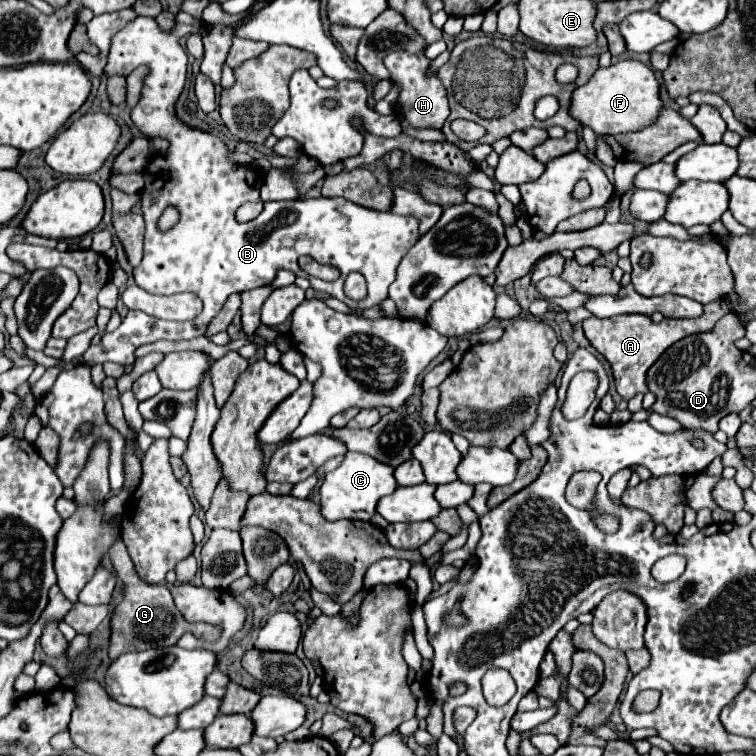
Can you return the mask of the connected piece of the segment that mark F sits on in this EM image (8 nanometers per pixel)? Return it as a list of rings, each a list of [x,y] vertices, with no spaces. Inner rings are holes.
[[[627,59],[609,67],[599,67],[585,85],[577,87],[577,91],[573,91],[569,113],[597,135],[617,135],[651,125],[657,119],[661,105],[655,73],[645,63]]]

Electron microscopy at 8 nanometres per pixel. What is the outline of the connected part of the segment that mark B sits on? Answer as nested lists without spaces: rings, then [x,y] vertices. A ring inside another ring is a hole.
[[[177,13],[173,33],[163,33],[153,17],[137,17],[113,35],[105,65],[105,75],[123,77],[139,65],[149,67],[149,73],[143,79],[141,99],[133,107],[131,119],[147,139],[161,137],[169,141],[169,147],[163,153],[157,153],[143,167],[145,185],[139,191],[139,203],[145,219],[145,247],[143,261],[133,271],[133,279],[147,293],[155,295],[193,291],[203,301],[203,311],[195,319],[183,323],[155,319],[141,311],[129,311],[113,333],[105,333],[99,345],[91,345],[83,353],[83,359],[89,365],[105,361],[133,363],[135,351],[145,343],[155,343],[159,339],[181,341],[201,337],[231,293],[243,293],[267,285],[279,269],[289,269],[299,277],[307,277],[313,289],[337,297],[349,307],[373,307],[387,299],[387,287],[395,279],[399,261],[419,239],[417,219],[373,209],[369,211],[341,197],[271,201],[265,203],[259,217],[239,223],[235,217],[237,209],[247,201],[259,199],[263,181],[261,171],[233,161],[233,151],[219,137],[185,125],[175,111],[187,79],[187,53],[179,45],[179,39],[190,31],[202,34],[205,31],[203,27],[205,23],[189,17],[187,13]],[[171,205],[177,207],[179,221],[171,229],[161,231],[157,227],[159,217]],[[267,235],[275,235],[275,241]],[[301,255],[311,255],[319,263],[339,267],[341,277],[327,283],[307,275],[299,267]],[[351,271],[359,271],[367,279],[367,297],[361,301],[349,299],[343,293],[345,277]]]

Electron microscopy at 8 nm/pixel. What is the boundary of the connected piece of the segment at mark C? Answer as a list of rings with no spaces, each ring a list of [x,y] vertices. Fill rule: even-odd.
[[[347,451],[343,463],[325,475],[323,485],[319,487],[321,497],[321,515],[325,519],[357,519],[357,521],[369,521],[375,513],[375,505],[381,497],[393,493],[397,487],[393,477],[393,467],[387,467],[369,455]]]

